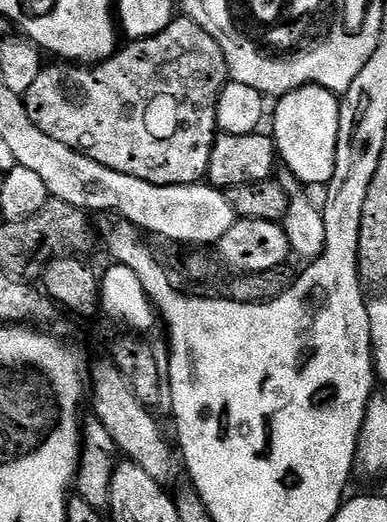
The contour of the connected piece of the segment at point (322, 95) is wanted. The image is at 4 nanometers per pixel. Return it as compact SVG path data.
M316 84L304 85L292 90L275 102L276 114L271 114L271 136L283 168L291 173L301 186L327 186L334 175L334 155L338 147L338 119L340 118L340 97L331 89Z

